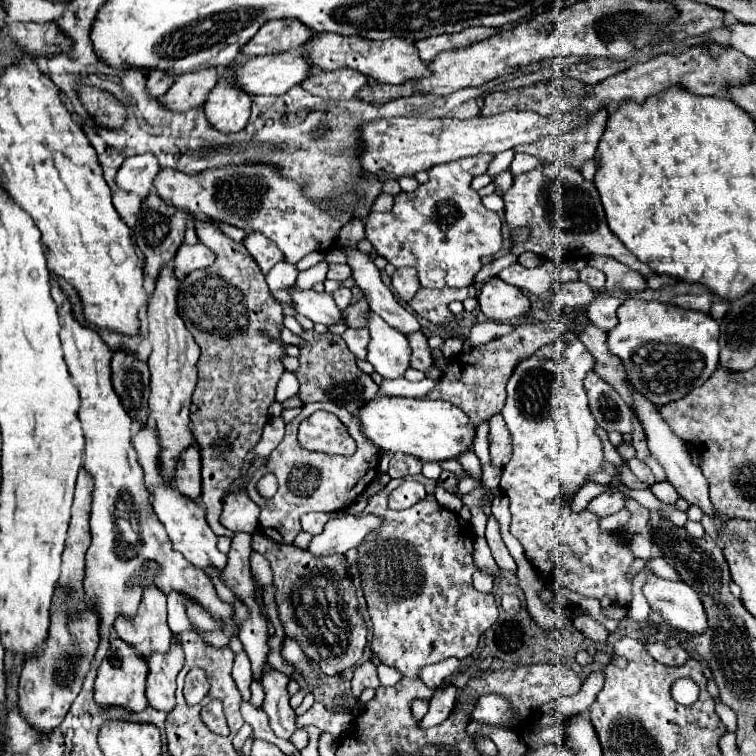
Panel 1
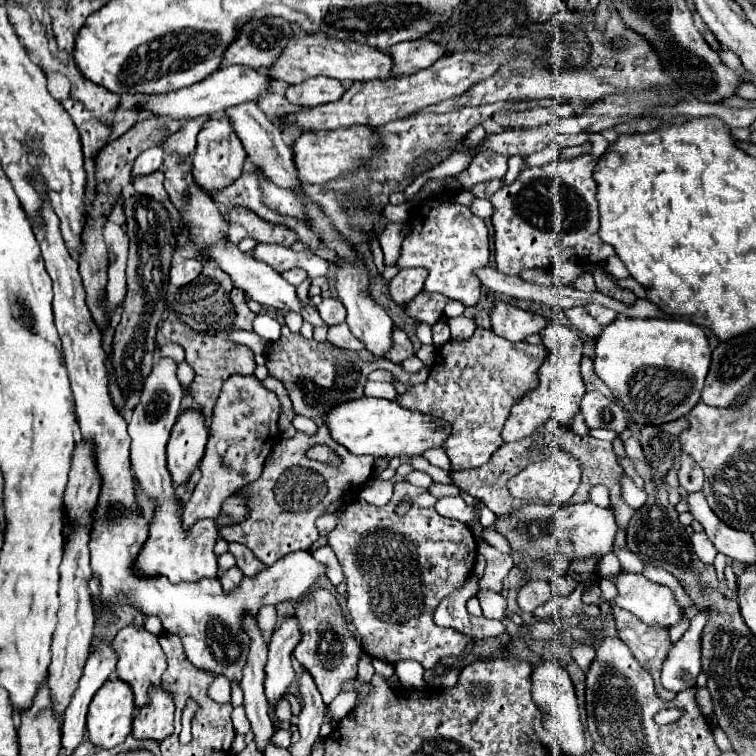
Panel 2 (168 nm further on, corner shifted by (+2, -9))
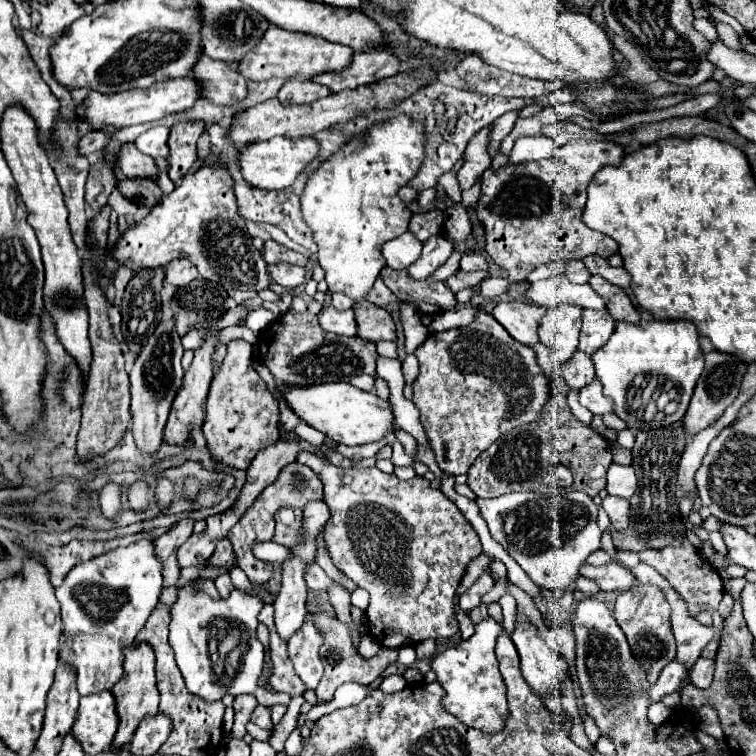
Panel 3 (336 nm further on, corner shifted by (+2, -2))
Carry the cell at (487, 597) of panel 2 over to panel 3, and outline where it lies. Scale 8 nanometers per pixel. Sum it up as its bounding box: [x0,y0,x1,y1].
[432,616,508,732]

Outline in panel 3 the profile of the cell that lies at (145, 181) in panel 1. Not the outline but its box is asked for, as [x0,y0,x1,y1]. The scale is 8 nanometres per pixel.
[136,126,168,158]

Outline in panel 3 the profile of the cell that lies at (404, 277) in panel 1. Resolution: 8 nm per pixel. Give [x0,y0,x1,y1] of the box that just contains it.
[408,236,452,280]

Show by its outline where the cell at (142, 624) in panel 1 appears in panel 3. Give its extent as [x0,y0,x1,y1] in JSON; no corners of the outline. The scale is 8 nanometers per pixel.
[112,644,160,748]

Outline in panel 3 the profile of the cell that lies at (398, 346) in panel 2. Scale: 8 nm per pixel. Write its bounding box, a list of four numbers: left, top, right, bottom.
[354,304,396,342]

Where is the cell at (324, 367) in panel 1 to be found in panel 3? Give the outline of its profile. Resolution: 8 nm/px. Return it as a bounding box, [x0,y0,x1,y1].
[260,314,376,386]

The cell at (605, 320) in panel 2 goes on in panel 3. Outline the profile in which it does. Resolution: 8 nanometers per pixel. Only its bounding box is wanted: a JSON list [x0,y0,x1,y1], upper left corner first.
[526,276,606,310]

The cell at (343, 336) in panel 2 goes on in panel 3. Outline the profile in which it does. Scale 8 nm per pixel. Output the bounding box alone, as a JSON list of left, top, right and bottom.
[320,306,358,336]

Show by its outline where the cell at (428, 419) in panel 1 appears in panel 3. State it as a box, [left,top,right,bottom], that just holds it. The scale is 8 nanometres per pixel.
[280,382,396,446]

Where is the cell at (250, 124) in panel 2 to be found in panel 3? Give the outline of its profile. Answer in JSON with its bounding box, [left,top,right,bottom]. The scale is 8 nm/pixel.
[192,56,246,106]

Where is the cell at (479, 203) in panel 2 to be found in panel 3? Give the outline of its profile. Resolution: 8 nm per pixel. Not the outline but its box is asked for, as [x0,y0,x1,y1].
[458,126,490,190]

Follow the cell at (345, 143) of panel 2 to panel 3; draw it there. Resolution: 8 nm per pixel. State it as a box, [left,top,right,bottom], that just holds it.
[240,136,318,190]

